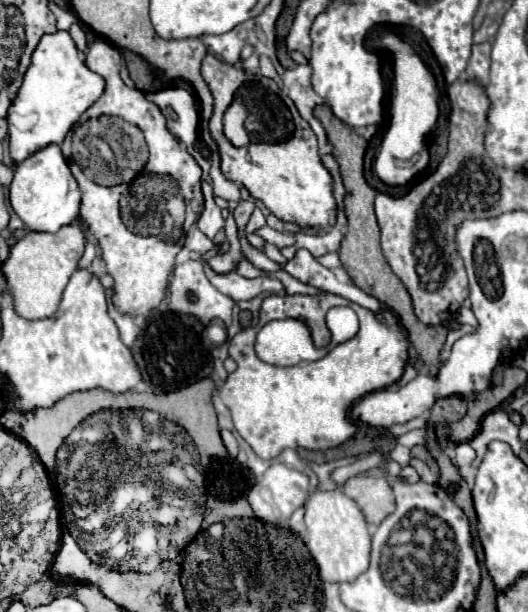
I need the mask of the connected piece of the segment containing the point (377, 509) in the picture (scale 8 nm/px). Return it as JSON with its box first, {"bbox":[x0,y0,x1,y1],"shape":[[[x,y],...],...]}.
{"bbox":[342,476,396,528],"shape":[[[354,476],[342,486],[342,492],[358,504],[370,528],[376,528],[396,508],[394,494],[386,478]]]}

